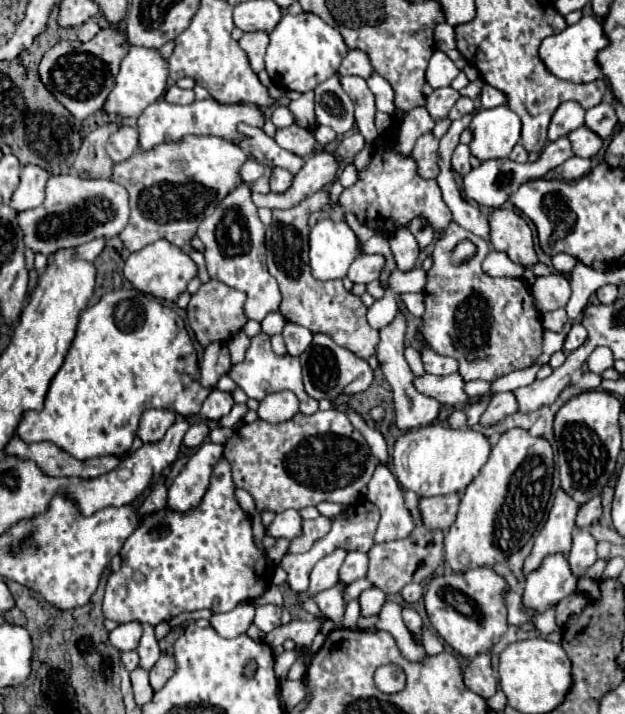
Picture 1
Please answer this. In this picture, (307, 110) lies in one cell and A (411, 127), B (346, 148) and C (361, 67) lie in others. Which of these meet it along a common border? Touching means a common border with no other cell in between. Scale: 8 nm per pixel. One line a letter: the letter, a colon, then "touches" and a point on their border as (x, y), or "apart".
A: apart
B: apart
C: apart

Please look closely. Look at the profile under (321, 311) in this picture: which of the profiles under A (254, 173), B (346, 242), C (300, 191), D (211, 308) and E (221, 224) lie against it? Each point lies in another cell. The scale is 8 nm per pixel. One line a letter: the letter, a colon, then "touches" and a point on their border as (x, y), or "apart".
A: apart
B: touches (309, 264)
C: touches (299, 202)
D: apart
E: touches (268, 271)

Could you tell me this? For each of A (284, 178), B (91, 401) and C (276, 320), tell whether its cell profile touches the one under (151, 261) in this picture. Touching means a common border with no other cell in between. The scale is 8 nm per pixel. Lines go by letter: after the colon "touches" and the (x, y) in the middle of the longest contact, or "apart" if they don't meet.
A: apart
B: touches (151, 295)
C: apart

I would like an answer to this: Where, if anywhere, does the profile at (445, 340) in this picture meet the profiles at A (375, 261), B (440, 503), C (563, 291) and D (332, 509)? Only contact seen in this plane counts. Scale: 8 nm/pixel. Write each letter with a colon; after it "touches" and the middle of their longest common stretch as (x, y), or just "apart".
A: apart
B: apart
C: touches (533, 302)
D: apart

